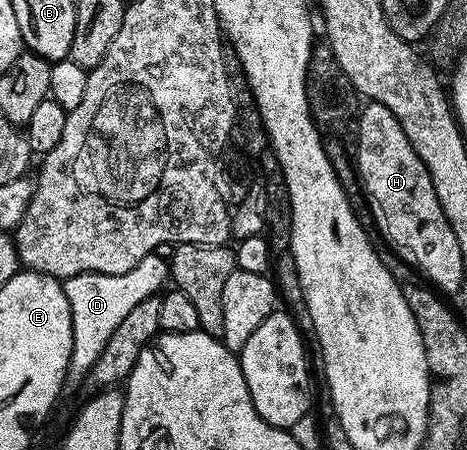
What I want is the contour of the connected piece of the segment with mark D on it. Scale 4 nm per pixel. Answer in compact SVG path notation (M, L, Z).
M154 253L143 257L143 261L135 265L135 269L122 275L86 273L72 275L70 279L64 280L63 286L67 293L67 301L71 305L73 326L72 366L89 368L99 357L99 353L103 353L103 345L111 341L111 333L119 329L119 321L123 321L123 317L127 317L127 313L131 313L131 309L135 309L139 301L154 298L166 286L164 283L167 283L169 278L168 262Z

